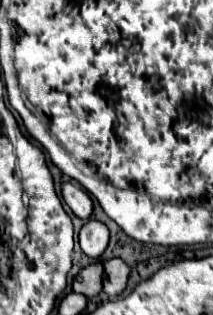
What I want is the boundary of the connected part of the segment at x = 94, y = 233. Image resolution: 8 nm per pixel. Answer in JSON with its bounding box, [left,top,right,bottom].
[80,220,108,258]

